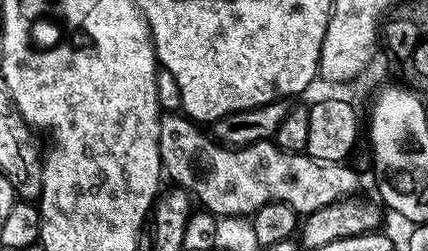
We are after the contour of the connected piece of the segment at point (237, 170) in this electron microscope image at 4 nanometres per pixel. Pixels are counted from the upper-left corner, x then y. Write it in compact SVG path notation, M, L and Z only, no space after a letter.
M167 114L159 121L159 153L163 159L163 171L172 176L178 187L186 188L204 209L217 217L250 217L269 202L292 204L300 214L316 212L321 206L329 206L335 200L351 198L359 188L359 176L350 168L350 163L323 162L303 152L285 152L271 140L247 144L244 148L228 148L218 140L202 132L196 121L183 114Z

